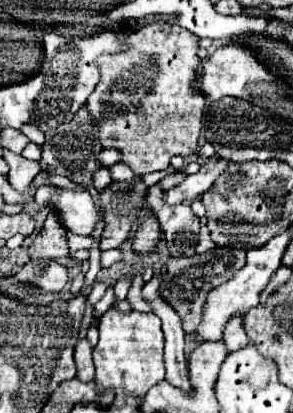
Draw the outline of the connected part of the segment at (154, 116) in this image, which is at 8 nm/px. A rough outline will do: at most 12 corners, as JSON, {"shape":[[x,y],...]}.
{"shape":[[147,24],[87,108],[135,174],[197,152],[199,36]]}

